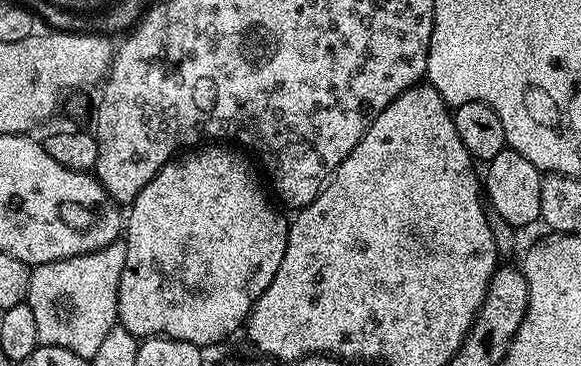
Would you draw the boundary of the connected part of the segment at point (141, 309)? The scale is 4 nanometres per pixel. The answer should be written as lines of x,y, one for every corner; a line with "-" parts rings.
204,144
175,160
167,162
165,166
156,173
138,192
138,196
130,204
129,212
126,214
126,264
122,268
122,280
118,282
117,288
117,318
116,321
126,332
130,332
137,340
146,338
173,338
189,342
201,348
212,346
223,338
228,338
236,329
243,327
248,320
248,314
254,308
258,296
270,288
274,280
274,272
278,272
278,264
282,264
282,256
286,256
286,244
288,243
289,219
283,218
278,211
272,207
270,199
264,195
265,183
258,173
257,167
247,162
241,151
227,150
224,144

